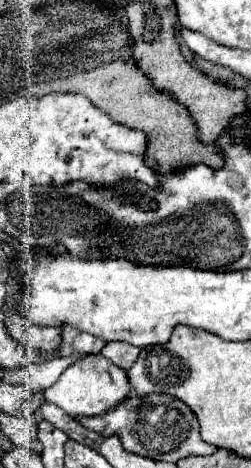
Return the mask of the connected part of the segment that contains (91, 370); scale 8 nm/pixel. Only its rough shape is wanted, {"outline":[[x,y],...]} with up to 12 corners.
{"outline":[[102,355],[64,369],[44,399],[70,417],[104,415],[130,395]]}

